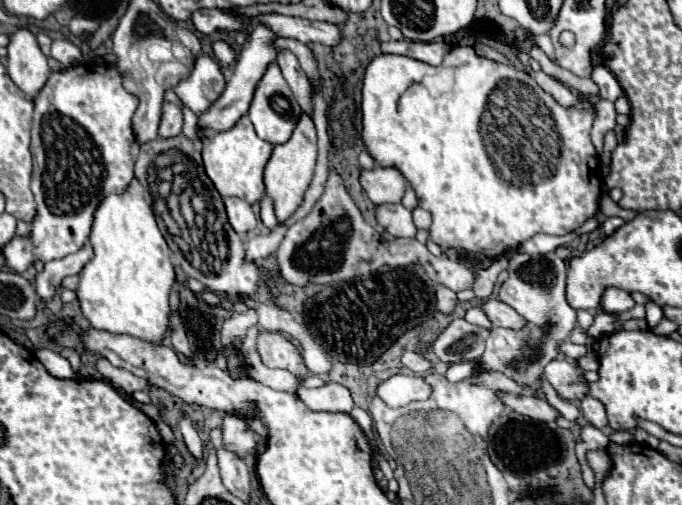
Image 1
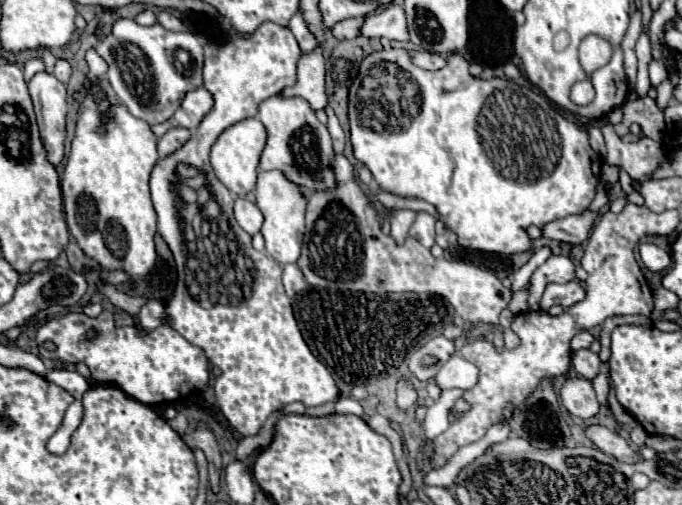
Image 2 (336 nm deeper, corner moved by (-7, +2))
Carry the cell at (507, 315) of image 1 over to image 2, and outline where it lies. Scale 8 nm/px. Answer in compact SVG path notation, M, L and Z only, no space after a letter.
M576 350L572 354L572 366L576 368L576 372L586 378L586 380L592 380L596 374L598 374L598 368L600 368L600 358L598 354L592 354L590 350Z

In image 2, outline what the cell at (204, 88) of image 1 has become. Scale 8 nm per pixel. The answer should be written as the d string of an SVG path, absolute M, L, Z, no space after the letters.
M204 86L190 90L180 108L174 112L174 124L176 126L184 126L188 130L196 130L200 120L210 112L212 108L212 94L208 94L208 90L204 90Z

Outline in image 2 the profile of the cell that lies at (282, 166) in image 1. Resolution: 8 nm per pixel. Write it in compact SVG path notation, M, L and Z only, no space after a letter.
M280 170L260 172L256 184L256 204L264 214L262 236L266 240L266 252L280 264L294 264L300 256L302 236L304 236L304 214L306 214L306 194L296 186L296 182L288 182Z

